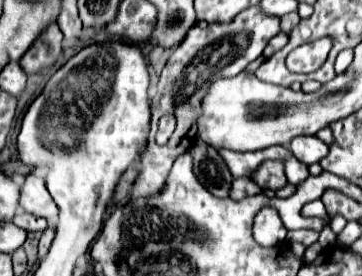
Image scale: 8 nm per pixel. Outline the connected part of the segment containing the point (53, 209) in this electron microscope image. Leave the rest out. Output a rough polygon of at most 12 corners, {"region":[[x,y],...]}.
{"region":[[29,173],[19,205],[31,213],[57,219],[57,205],[45,179]]}

